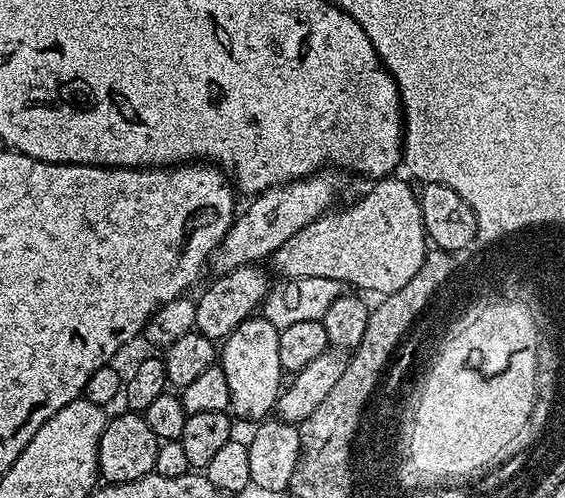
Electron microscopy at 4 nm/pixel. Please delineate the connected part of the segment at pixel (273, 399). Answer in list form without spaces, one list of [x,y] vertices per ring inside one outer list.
[[[267,318],[244,319],[221,343],[220,365],[228,380],[230,410],[235,419],[247,418],[250,424],[257,424],[277,407],[278,395],[284,389],[281,384],[284,371],[280,364],[278,329]]]

